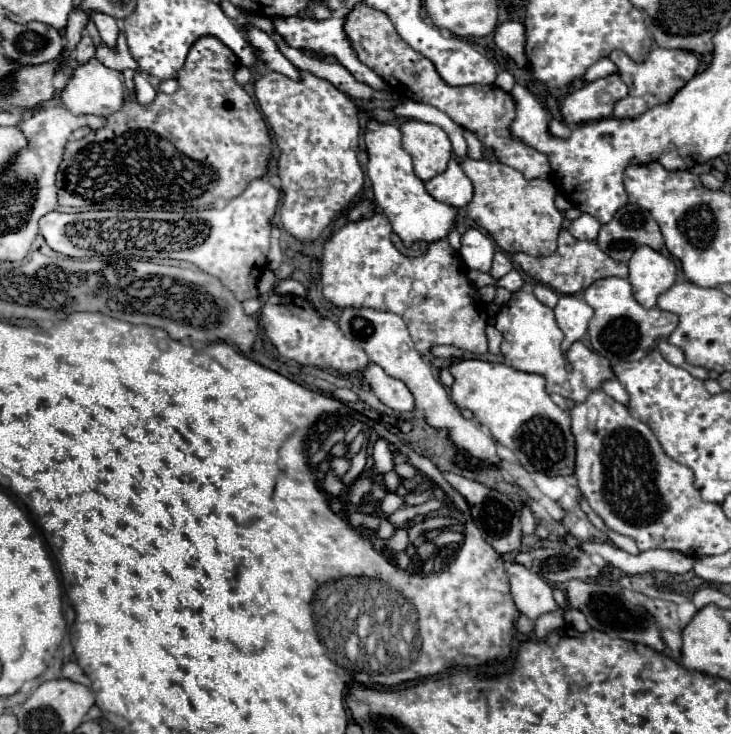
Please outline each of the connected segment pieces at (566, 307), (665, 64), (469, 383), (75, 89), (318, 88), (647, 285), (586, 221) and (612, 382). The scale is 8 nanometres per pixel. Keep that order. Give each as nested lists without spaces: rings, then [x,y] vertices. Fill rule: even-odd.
[[[561,295],[553,313],[559,329],[565,335],[561,349],[567,351],[571,343],[579,341],[587,333],[587,325],[593,317],[593,309],[577,295]]]
[[[661,47],[653,49],[649,53],[649,57],[645,59],[645,63],[633,63],[633,59],[629,59],[623,51],[613,51],[609,55],[609,59],[619,67],[619,75],[623,79],[623,83],[629,87],[629,95],[615,103],[613,115],[617,119],[625,119],[625,117],[633,119],[633,117],[645,113],[647,109],[657,107],[659,103],[671,101],[675,97],[675,93],[697,75],[697,67],[699,67],[699,59],[691,51],[661,49]]]
[[[479,359],[457,361],[451,365],[451,373],[455,377],[451,387],[451,399],[455,405],[459,409],[469,409],[475,415],[475,421],[485,425],[497,443],[511,449],[527,471],[539,471],[549,477],[575,473],[575,437],[571,433],[571,417],[551,401],[549,393],[545,391],[545,379],[541,375],[523,373],[503,363],[489,363]]]
[[[91,59],[85,65],[79,65],[71,77],[71,81],[67,83],[67,87],[61,93],[63,105],[73,113],[73,115],[97,115],[97,117],[109,117],[111,113],[119,111],[123,107],[123,95],[125,95],[125,87],[123,87],[123,77],[119,71],[105,67],[101,61]]]
[[[299,71],[299,81],[293,81],[281,73],[267,73],[255,81],[257,103],[267,117],[273,137],[279,147],[279,179],[283,187],[283,207],[281,223],[287,233],[291,233],[301,243],[315,241],[321,231],[331,223],[335,213],[351,203],[351,199],[363,187],[363,169],[357,161],[359,151],[359,117],[357,105],[333,87],[329,81],[319,79],[309,71]]]
[[[639,247],[629,261],[629,277],[627,279],[633,285],[633,295],[639,301],[639,305],[649,309],[649,307],[655,307],[659,295],[665,293],[675,283],[675,273],[677,273],[675,263],[671,259],[667,259],[663,253],[653,251],[651,247]]]
[[[581,213],[569,227],[569,233],[575,237],[575,239],[585,239],[585,241],[595,241],[597,239],[597,233],[599,233],[599,221],[589,215],[589,213]]]
[[[615,377],[605,379],[605,381],[601,383],[601,391],[603,391],[603,393],[607,393],[609,397],[617,399],[619,403],[627,403],[627,401],[629,401],[627,391],[621,387],[621,383],[617,383],[617,379],[615,379]]]

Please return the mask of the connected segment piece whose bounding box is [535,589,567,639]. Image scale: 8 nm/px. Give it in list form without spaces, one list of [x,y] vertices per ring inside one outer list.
[[[555,589],[555,599],[559,603],[559,609],[553,611],[553,613],[545,613],[541,615],[537,621],[535,621],[535,637],[543,639],[547,633],[555,631],[555,629],[561,629],[565,625],[565,619],[563,619],[563,613],[567,609],[567,603],[565,603],[565,593],[561,589]]]

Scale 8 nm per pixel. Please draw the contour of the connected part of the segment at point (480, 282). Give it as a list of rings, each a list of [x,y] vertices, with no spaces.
[[[467,271],[467,279],[475,285],[475,287],[485,287],[485,285],[495,285],[497,281],[483,271]]]

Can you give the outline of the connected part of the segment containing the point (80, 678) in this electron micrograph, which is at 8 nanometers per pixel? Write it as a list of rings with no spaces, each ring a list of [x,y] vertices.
[[[67,663],[67,665],[63,665],[63,677],[65,677],[65,679],[71,679],[71,681],[75,681],[75,683],[81,683],[81,685],[85,685],[85,687],[91,687],[89,677],[83,673],[83,669],[81,669],[77,663]]]

